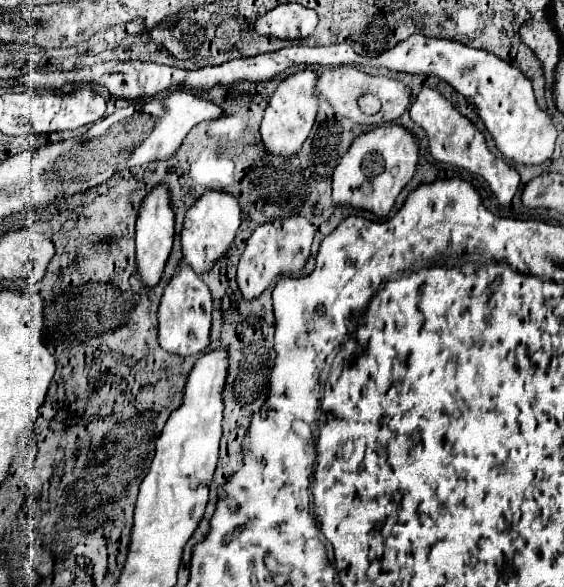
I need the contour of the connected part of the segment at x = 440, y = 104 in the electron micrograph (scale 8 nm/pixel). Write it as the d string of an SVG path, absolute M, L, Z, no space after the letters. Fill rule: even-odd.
M423 87L419 91L419 95L411 101L409 111L411 111L411 119L419 127L425 129L425 133L429 137L429 151L435 161L449 163L449 165L467 169L475 175L481 175L491 185L499 203L503 203L503 205L511 203L515 191L519 189L519 181L521 181L517 169L513 169L503 157L493 155L485 143L485 135L467 117L463 117L439 91Z

